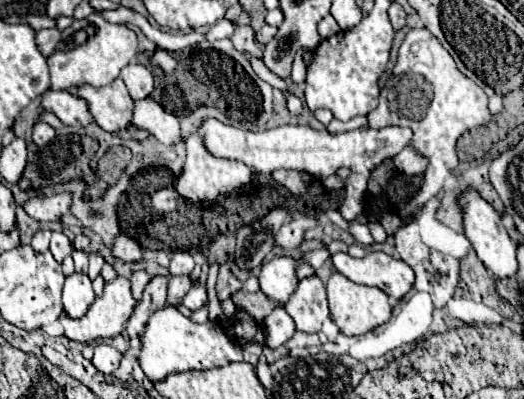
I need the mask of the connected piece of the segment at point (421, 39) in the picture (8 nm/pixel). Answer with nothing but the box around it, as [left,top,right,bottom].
[367,29,491,219]

